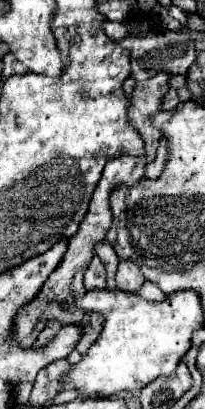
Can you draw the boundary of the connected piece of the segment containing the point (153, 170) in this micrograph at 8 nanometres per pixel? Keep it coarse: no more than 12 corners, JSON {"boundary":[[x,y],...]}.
{"boundary":[[158,147],[158,155],[152,163],[148,163],[146,177],[158,177],[164,165],[166,149]]}

